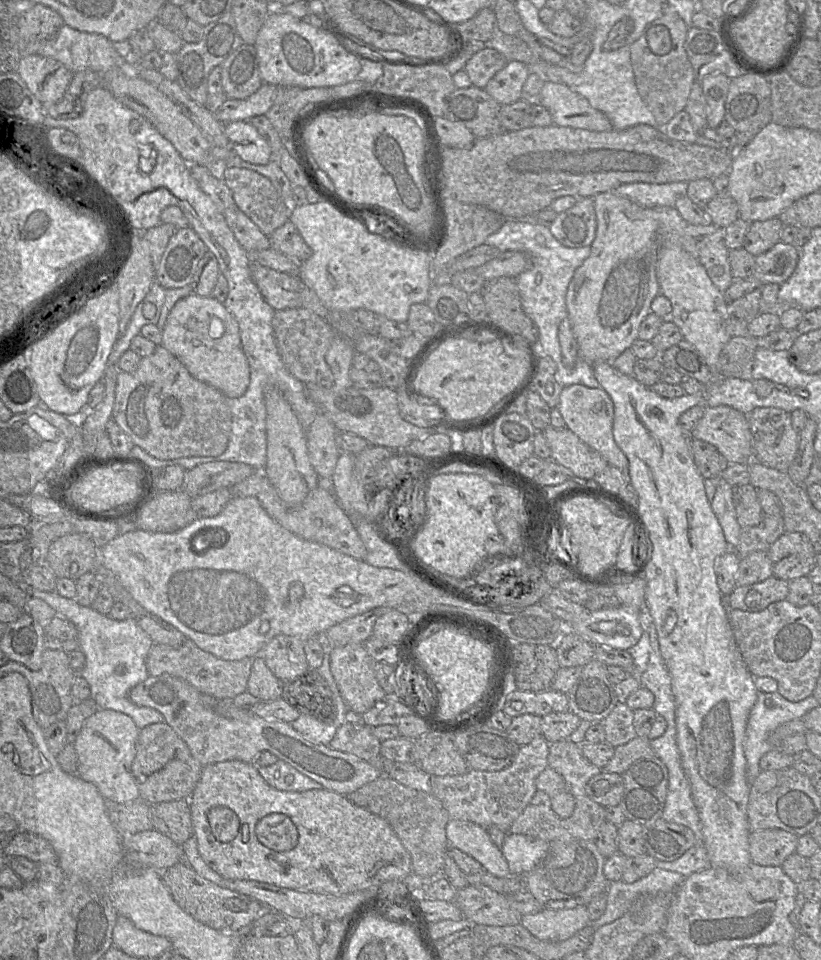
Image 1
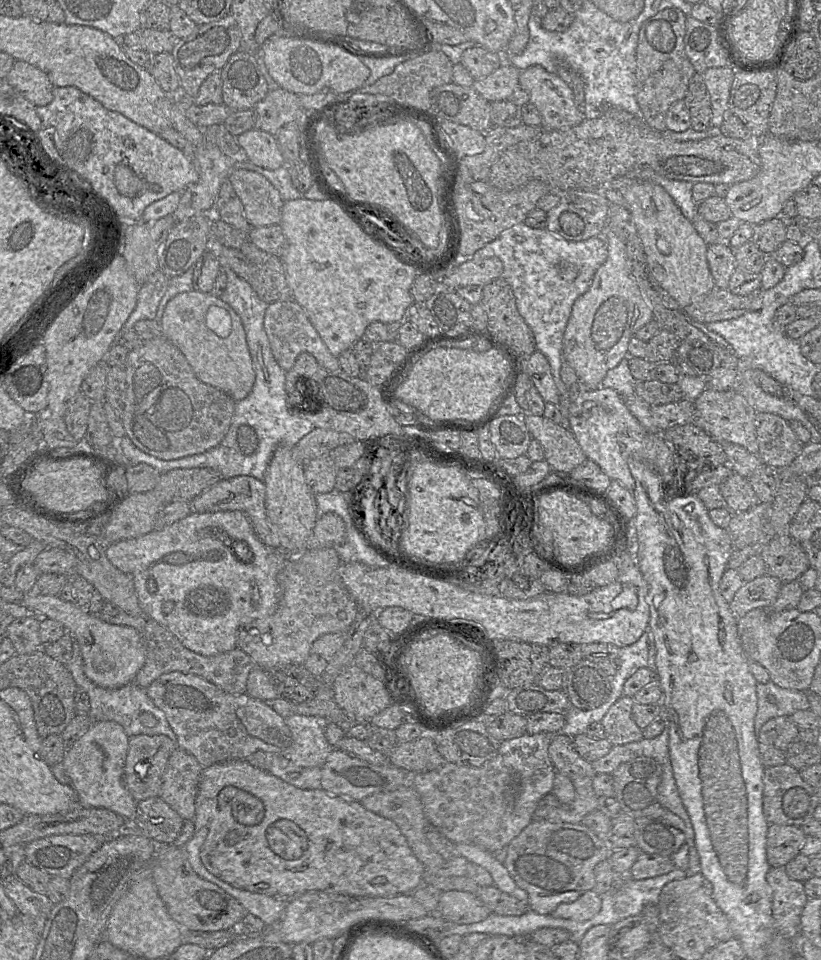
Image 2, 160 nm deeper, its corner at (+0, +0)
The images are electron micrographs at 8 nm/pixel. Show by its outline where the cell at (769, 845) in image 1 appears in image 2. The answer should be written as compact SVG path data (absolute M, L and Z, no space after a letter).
M769 824L766 838L766 858L771 868L784 868L800 854L805 841L801 827Z

